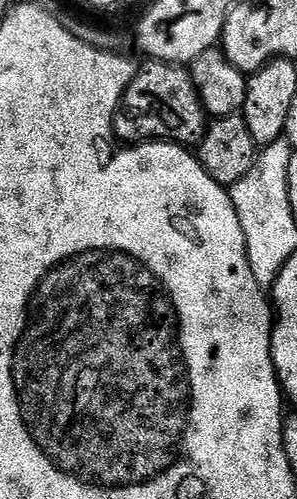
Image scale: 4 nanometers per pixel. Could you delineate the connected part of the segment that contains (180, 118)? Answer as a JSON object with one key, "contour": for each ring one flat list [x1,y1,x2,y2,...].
{"contour":[[146,61,146,64,135,70,132,81,126,87,124,107,130,110,132,118,138,122,138,131,150,141,169,141,179,145,197,145,201,143,208,126,206,110,202,108,200,97,194,88,189,70,177,63,160,63]]}

